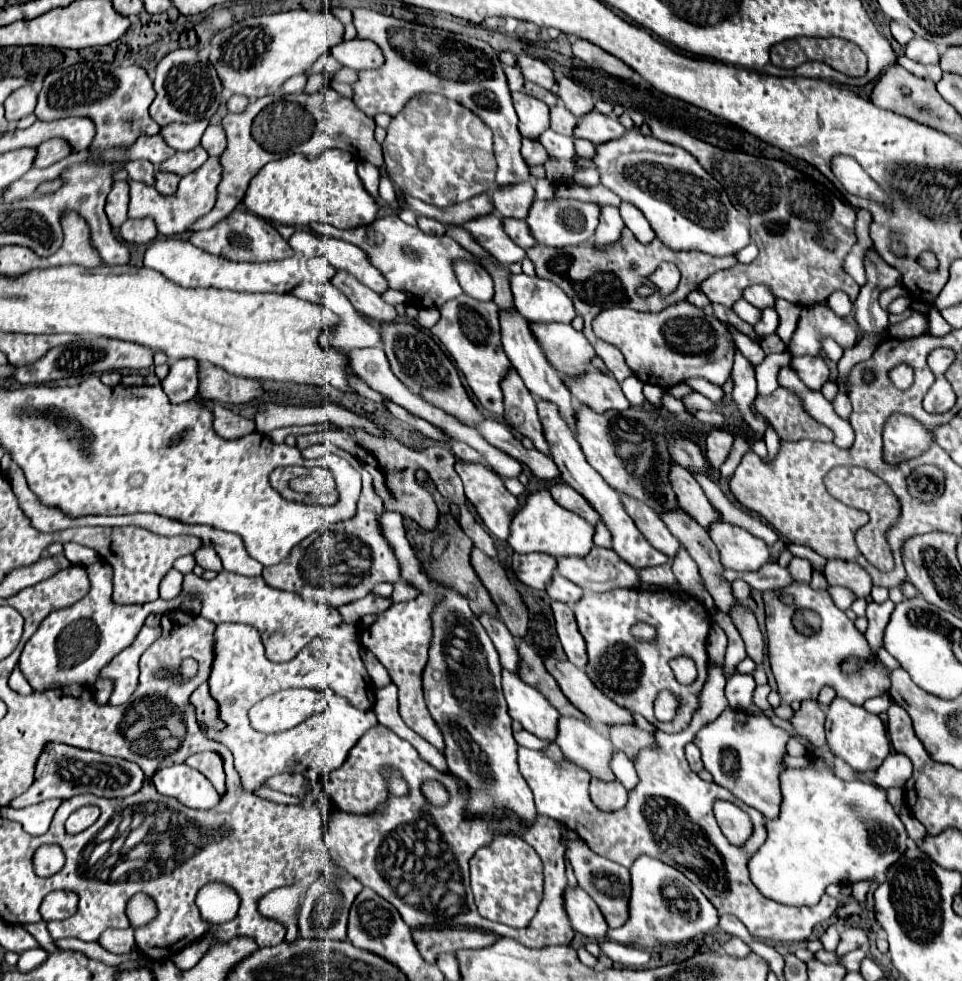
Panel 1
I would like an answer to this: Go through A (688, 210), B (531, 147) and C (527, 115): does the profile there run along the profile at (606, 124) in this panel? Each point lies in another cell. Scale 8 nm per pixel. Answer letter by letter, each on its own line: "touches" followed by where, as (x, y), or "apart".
A: touches (612, 139)
B: apart
C: apart

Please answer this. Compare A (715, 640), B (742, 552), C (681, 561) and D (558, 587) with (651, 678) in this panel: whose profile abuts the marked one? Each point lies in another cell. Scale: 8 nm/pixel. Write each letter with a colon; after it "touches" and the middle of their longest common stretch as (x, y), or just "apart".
A: touches (706, 643)
B: apart
C: touches (700, 600)
D: touches (578, 600)

